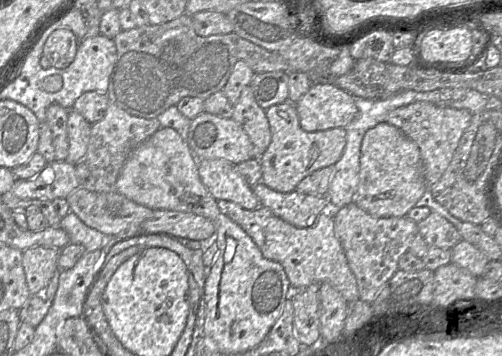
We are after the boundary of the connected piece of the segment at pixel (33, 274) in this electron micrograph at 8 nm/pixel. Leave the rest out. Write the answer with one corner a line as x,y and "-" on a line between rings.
44,246
31,247
22,253
22,266
31,295
47,286
58,269
57,249

